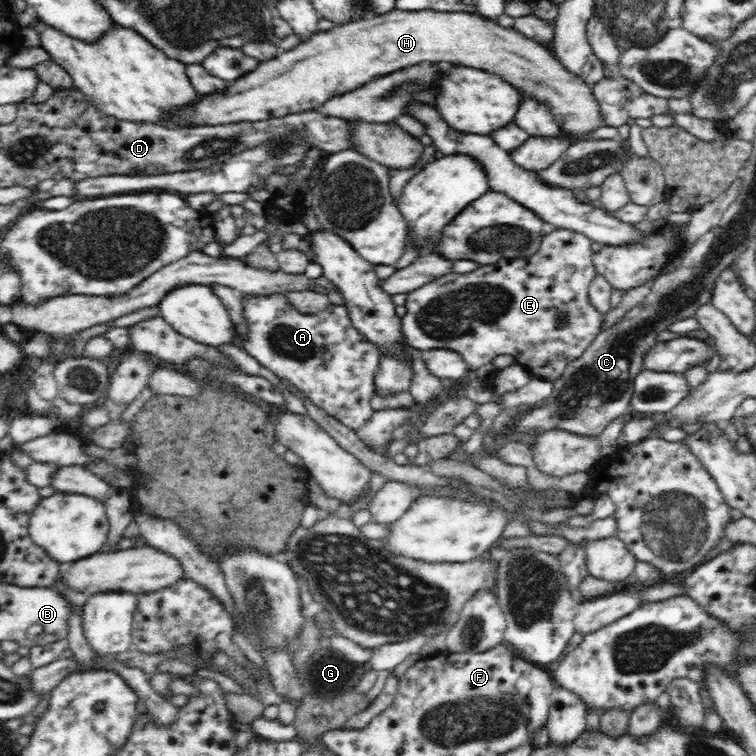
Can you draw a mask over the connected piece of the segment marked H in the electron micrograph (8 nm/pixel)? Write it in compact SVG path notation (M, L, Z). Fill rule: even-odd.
M396 8L386 14L372 18L360 18L354 22L346 22L329 31L318 31L312 34L308 42L301 42L292 50L280 52L280 55L262 62L256 72L250 72L242 78L236 78L232 86L226 86L222 92L200 94L194 104L184 108L176 108L170 113L170 121L175 128L182 126L228 125L236 122L258 122L268 118L282 118L289 114L317 110L330 98L340 96L350 90L360 88L377 77L384 77L395 71L418 65L424 62L452 64L497 74L502 80L509 82L525 96L545 104L555 121L560 124L563 134L574 140L582 138L600 126L604 126L600 105L592 94L591 85L584 79L568 71L552 54L545 44L530 39L514 28L504 28L493 20L480 14L466 12L438 12L437 10L398 10Z

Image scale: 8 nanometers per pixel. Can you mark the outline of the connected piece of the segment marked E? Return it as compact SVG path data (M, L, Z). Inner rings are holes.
M566 228L557 229L551 233L542 237L540 248L534 256L530 258L501 258L495 264L481 265L466 274L460 274L454 270L450 274L444 274L440 278L432 280L432 282L426 282L424 286L416 288L408 292L407 299L405 301L405 307L407 309L405 315L401 318L402 336L404 336L407 344L417 348L418 350L432 350L432 349L448 349L457 352L466 361L470 372L473 372L476 368L493 362L493 358L500 356L500 354L508 354L515 358L518 364L521 364L528 369L528 373L532 377L544 378L544 380L553 381L554 378L559 378L564 372L568 362L576 360L586 350L587 346L602 332L602 322L604 322L604 313L600 313L588 298L588 290L590 288L590 282L594 280L594 277L598 276L597 270L593 263L593 254L595 253L590 248L593 241L573 230Z

